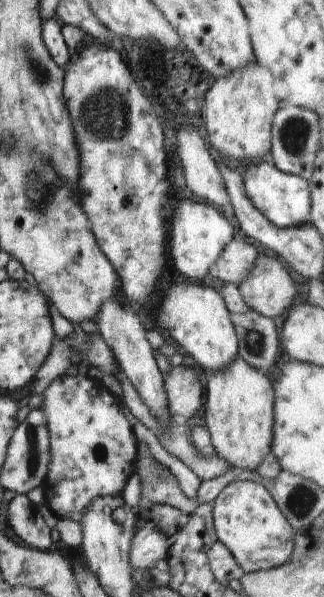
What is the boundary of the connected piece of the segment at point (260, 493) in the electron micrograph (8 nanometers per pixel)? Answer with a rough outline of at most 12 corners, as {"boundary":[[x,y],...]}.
{"boundary":[[262,484],[214,500],[218,540],[244,573],[289,562],[294,530]]}

